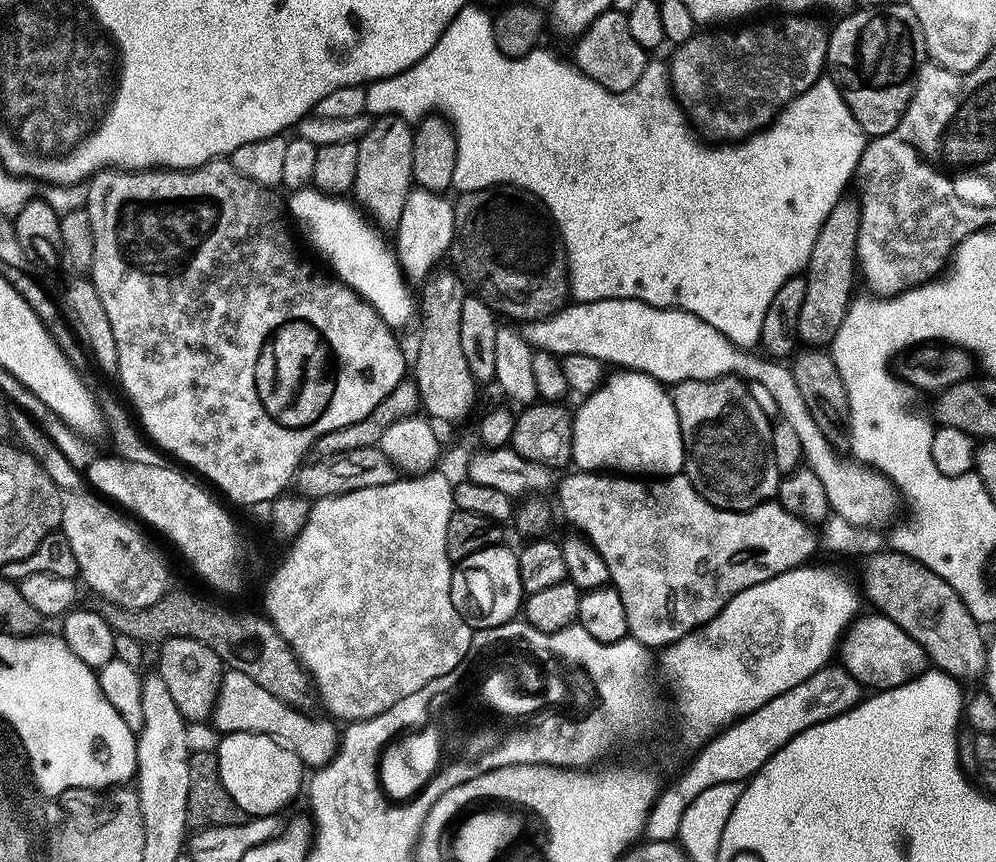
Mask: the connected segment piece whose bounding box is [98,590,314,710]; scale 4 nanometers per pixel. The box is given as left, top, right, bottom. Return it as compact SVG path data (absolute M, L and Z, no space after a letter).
M176 590L169 591L168 595L149 608L119 608L117 604L104 602L99 605L98 611L113 632L121 637L141 640L144 644L159 646L170 638L194 638L202 642L202 646L206 646L213 657L216 655L222 663L228 664L224 666L254 678L258 686L274 694L274 698L282 698L282 702L292 708L307 709L307 704L314 700L314 685L308 672L267 615L235 612L204 596Z

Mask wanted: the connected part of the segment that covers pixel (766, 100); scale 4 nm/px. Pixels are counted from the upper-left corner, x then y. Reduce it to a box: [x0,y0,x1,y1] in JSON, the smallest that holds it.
[668,14,829,142]

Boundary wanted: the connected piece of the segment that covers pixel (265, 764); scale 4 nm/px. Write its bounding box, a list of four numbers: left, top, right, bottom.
[214,732,306,817]

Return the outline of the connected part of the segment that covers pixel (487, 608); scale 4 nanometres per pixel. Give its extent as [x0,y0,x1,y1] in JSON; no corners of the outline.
[450,543,525,629]

